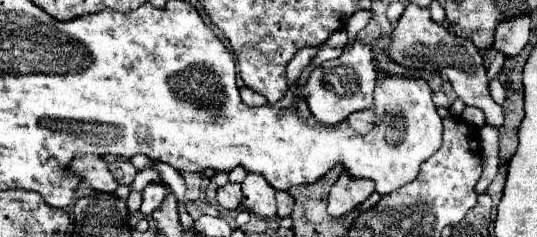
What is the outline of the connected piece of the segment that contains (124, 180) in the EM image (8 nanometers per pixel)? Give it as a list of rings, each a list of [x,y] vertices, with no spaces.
[[[117,158],[115,162],[109,164],[109,170],[121,186],[129,186],[137,174],[137,168],[127,158]]]

